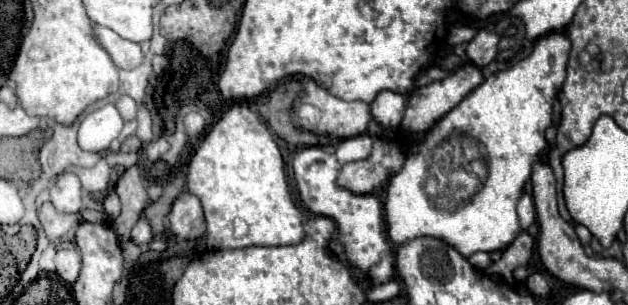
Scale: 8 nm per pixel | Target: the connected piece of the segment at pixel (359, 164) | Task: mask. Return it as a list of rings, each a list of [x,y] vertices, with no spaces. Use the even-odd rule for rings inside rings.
[[[375,137],[371,157],[347,163],[341,169],[337,185],[345,187],[347,191],[353,191],[355,195],[377,195],[385,187],[385,183],[397,171],[401,171],[403,163],[405,163],[403,149],[393,145],[391,141]]]

